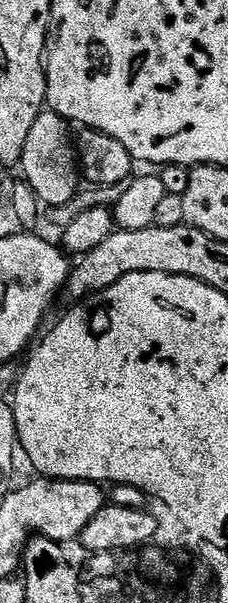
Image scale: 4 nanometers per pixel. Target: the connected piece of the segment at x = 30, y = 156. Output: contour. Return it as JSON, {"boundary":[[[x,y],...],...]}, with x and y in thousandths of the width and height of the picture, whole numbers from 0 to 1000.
{"boundary":[[[189,182],[132,214],[88,272],[92,284],[101,282],[118,294],[110,299],[167,333],[228,347],[311,335],[351,310],[351,284],[298,211],[303,202],[263,196],[237,184]]]}

